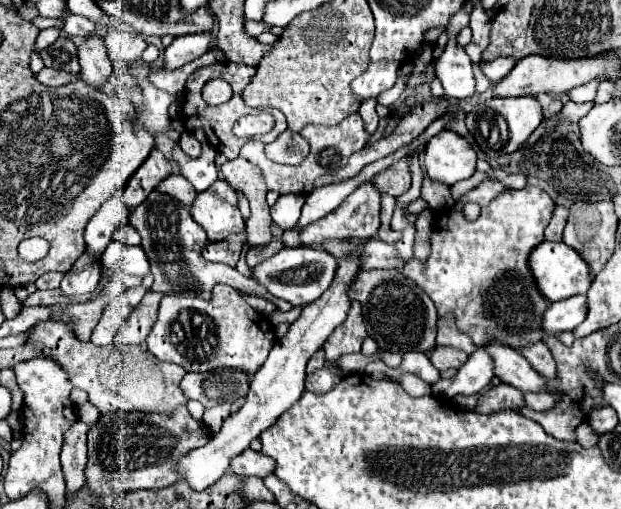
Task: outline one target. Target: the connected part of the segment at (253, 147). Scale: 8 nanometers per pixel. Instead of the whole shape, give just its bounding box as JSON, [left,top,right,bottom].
[241,113,371,195]

